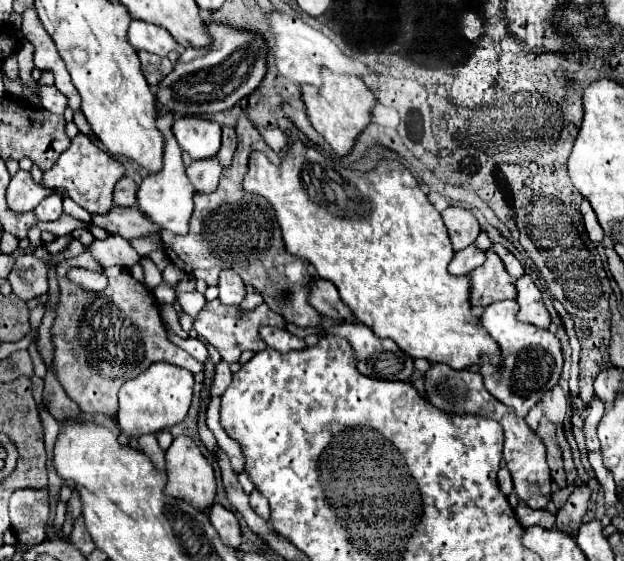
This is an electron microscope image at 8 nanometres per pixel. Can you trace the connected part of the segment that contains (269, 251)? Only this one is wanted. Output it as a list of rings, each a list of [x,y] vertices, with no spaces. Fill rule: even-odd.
[[[240,115],[236,133],[238,149],[234,153],[232,165],[224,169],[216,191],[212,191],[210,195],[194,195],[194,213],[188,223],[188,233],[174,235],[166,229],[160,231],[164,251],[178,269],[196,279],[204,279],[208,285],[218,285],[220,271],[232,269],[244,279],[246,285],[254,287],[264,297],[264,303],[272,307],[272,311],[282,315],[286,321],[292,321],[298,327],[318,327],[322,315],[318,315],[318,311],[306,301],[310,283],[308,261],[298,259],[286,251],[272,205],[268,205],[268,201],[260,195],[246,193],[242,189],[250,153],[266,153],[266,157],[274,165],[280,163],[280,157],[268,147],[268,143],[262,139],[258,129],[250,123],[246,115]]]

